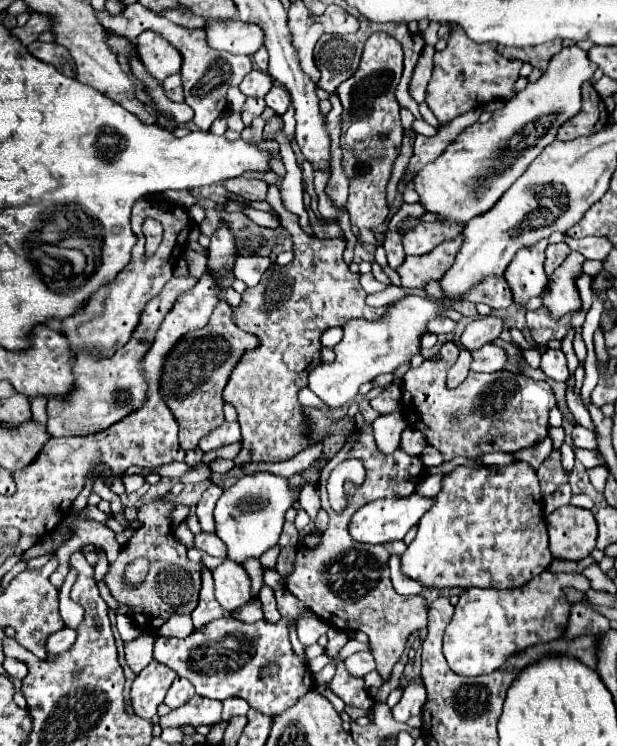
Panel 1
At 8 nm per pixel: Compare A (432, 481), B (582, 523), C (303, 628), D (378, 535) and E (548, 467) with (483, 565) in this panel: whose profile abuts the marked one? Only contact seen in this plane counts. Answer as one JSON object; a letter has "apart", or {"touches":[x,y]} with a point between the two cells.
{"A":{"touches":[441,486]},"B":{"touches":[548,538]},"C":"apart","D":{"touches":[426,511]},"E":{"touches":[539,484]}}

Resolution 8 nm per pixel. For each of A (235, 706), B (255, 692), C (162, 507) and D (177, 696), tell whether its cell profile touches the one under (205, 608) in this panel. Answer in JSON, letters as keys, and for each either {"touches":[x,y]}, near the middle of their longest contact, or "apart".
{"A":"apart","B":{"touches":[209,622]},"C":{"touches":[199,591]},"D":"apart"}

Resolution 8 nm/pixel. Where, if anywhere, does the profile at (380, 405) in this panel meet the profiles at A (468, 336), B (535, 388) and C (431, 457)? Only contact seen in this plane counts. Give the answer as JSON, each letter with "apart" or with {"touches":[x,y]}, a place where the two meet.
{"A":"apart","B":{"touches":[401,396]},"C":"apart"}

